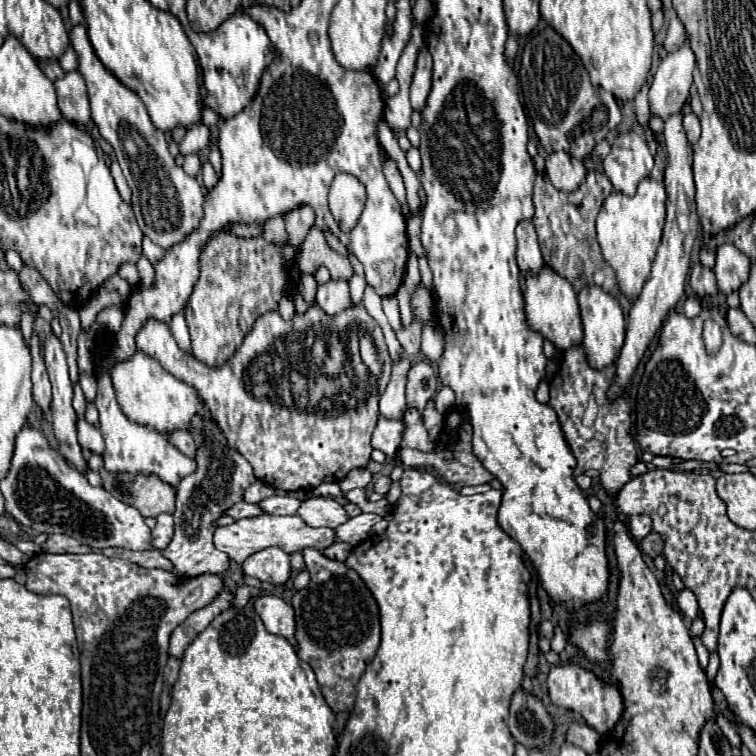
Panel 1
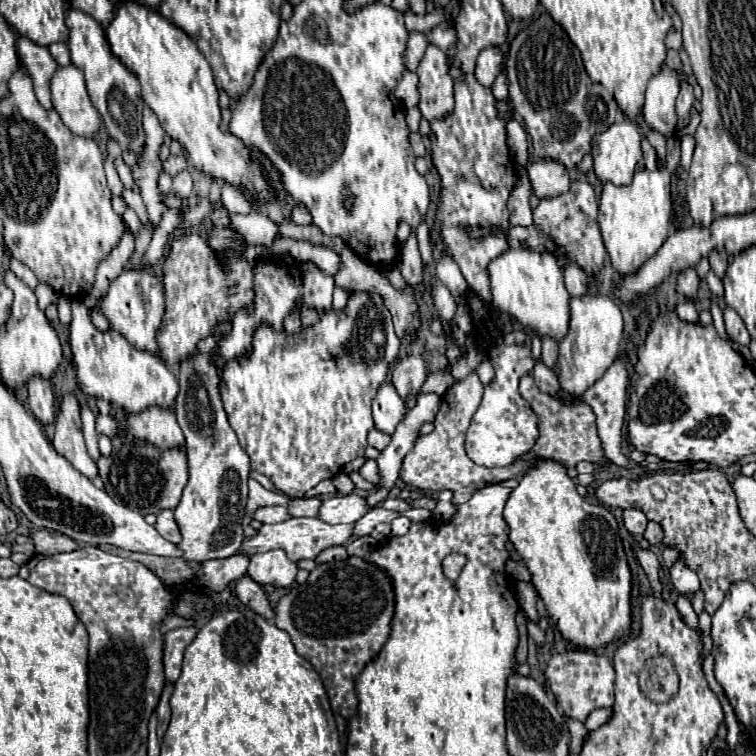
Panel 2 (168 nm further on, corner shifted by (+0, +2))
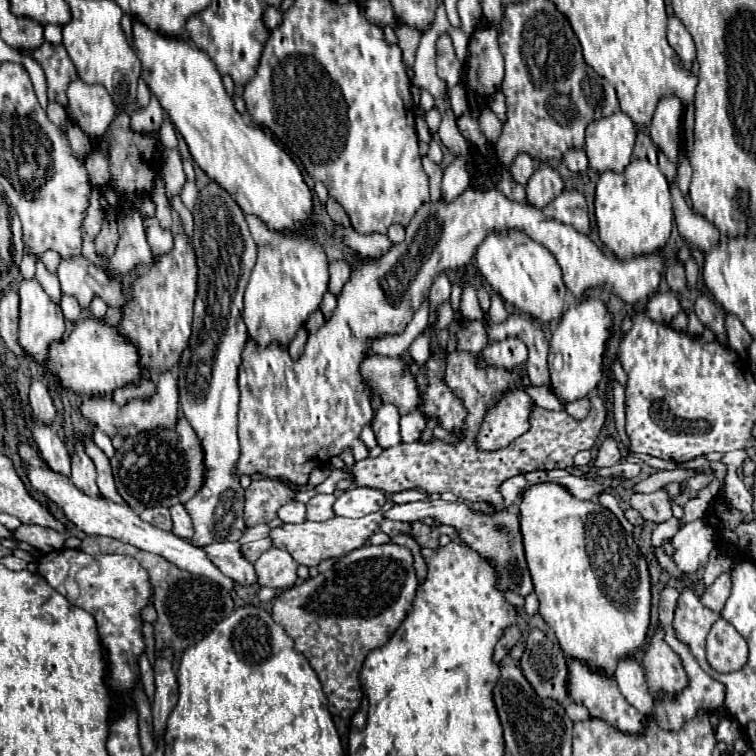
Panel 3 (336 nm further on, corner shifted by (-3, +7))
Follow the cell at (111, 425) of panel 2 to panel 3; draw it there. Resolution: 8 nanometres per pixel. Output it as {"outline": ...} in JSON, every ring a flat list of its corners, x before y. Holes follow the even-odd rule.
{"outline":[[161,373,157,377,157,395,151,399,133,399,119,407,111,399,85,399,79,407,81,415,93,423,97,429,107,433,109,437,121,435,121,437,133,437,141,431,149,431,155,427,175,427,177,423,177,409,179,409,179,391,177,391,177,381,171,373]]}

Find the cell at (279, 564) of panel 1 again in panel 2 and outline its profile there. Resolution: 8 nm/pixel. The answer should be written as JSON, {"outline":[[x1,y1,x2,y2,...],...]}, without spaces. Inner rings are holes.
{"outline":[[270,550,250,556,248,576,258,584,272,584,276,588,288,588,296,578,296,564,288,560,284,550]]}

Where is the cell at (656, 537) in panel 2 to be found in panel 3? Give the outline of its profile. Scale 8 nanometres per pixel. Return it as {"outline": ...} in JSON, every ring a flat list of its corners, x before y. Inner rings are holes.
{"outline":[[659,489,659,491,649,493,649,495,633,493,633,497,629,499,629,505,633,509,637,509,643,515,643,519,653,521,653,523,661,523,673,515,667,489]]}

